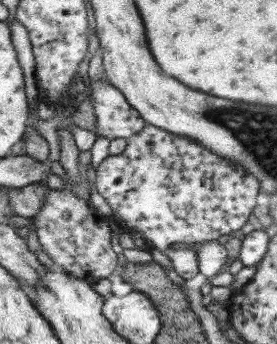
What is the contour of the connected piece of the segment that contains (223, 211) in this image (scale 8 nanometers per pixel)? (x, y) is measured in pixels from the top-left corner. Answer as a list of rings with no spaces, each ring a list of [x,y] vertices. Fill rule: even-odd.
[[[146,124],[137,135],[127,138],[123,153],[107,156],[94,168],[97,191],[109,204],[113,219],[124,232],[134,233],[136,230],[150,248],[159,249],[167,255],[175,272],[185,280],[200,273],[197,253],[191,251],[191,246],[240,231],[249,216],[254,214],[261,187],[255,175],[249,175],[231,161],[211,153],[207,147],[195,143],[195,139],[169,133],[151,124]]]

